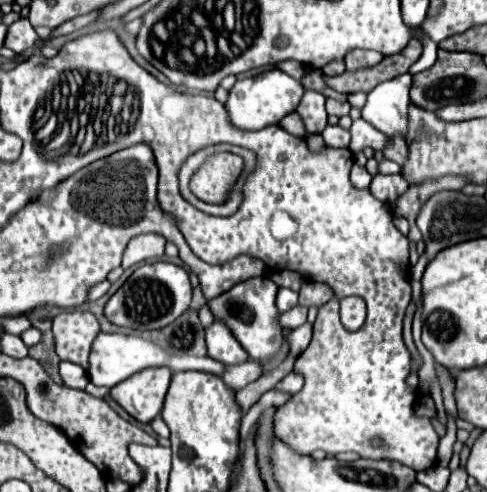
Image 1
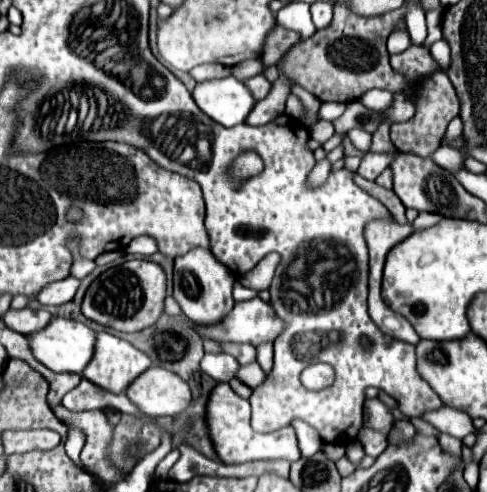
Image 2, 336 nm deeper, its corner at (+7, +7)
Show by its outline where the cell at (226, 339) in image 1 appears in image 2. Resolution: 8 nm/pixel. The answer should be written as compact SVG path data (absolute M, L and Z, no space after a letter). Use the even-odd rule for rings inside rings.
M207 352L201 360L201 370L217 382L229 382L231 378L235 378L237 368L239 368L239 362L227 352L219 352L219 354Z

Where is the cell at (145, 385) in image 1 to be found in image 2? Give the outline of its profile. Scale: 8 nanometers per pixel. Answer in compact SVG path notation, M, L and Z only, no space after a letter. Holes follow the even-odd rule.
M99 332L97 352L83 376L103 390L123 394L127 386L147 368L151 368L151 360L145 352L109 332Z

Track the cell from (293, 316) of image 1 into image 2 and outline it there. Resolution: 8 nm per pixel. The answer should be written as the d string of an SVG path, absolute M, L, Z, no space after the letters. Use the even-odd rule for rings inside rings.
M255 298L247 302L237 302L221 324L195 328L199 334L217 342L251 342L257 346L261 342L275 340L283 332L285 324L281 324L281 318L273 312L269 302Z

